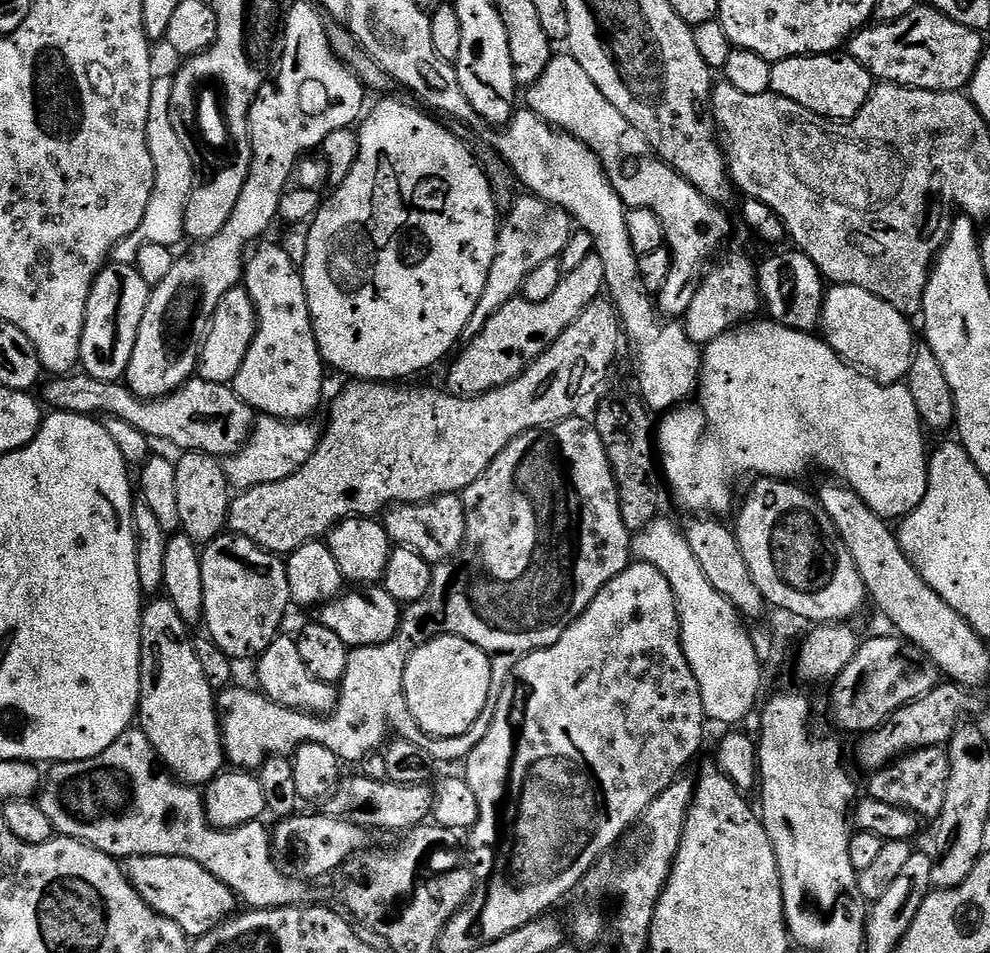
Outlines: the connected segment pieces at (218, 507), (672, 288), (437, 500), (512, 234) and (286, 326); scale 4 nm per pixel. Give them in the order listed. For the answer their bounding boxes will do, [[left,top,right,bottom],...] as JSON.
[[175,451,234,546],[527,54,728,318],[382,495,466,566],[466,194,574,337],[230,243,326,422]]

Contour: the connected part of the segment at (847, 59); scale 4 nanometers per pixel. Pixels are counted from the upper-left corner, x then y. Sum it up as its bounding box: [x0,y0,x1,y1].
[770,54,874,122]

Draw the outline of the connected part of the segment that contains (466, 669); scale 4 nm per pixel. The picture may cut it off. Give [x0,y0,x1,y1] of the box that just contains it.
[404,634,494,738]

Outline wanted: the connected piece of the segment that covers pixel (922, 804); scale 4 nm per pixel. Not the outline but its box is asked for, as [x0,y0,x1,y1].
[867,747,950,818]

